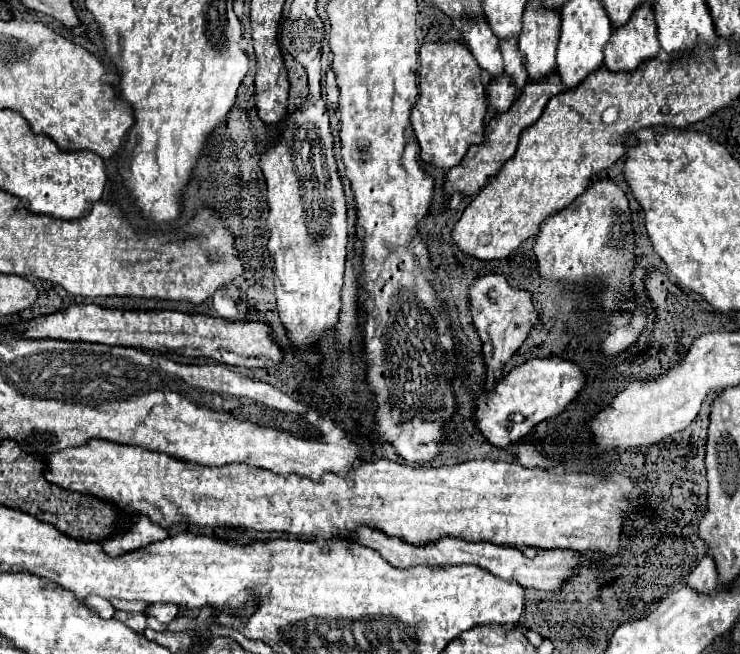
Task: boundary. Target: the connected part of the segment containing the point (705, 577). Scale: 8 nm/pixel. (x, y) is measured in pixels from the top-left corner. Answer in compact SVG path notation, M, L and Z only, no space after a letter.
M705 555L701 559L701 563L695 567L687 583L693 591L703 595L711 595L717 589L717 571L715 571L715 563L711 555Z

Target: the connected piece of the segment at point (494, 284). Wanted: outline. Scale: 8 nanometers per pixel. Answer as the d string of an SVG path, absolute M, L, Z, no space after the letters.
M483 275L475 277L469 291L469 311L473 325L483 343L483 355L487 361L487 381L485 387L491 387L501 373L501 363L509 359L519 345L527 339L533 325L537 325L537 309L531 301L529 291L513 289L503 275Z

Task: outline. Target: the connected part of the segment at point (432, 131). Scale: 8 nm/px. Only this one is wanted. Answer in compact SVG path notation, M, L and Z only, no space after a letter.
M425 43L419 73L419 101L411 111L413 131L421 147L421 159L447 171L461 163L471 145L485 141L487 97L481 67L463 43Z

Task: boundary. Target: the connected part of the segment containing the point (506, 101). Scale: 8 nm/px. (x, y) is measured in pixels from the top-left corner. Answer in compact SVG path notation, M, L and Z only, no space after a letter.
M503 73L499 77L495 77L491 83L489 83L489 103L499 111L507 111L509 105L513 105L515 97L517 97L517 87L513 87L513 79Z

